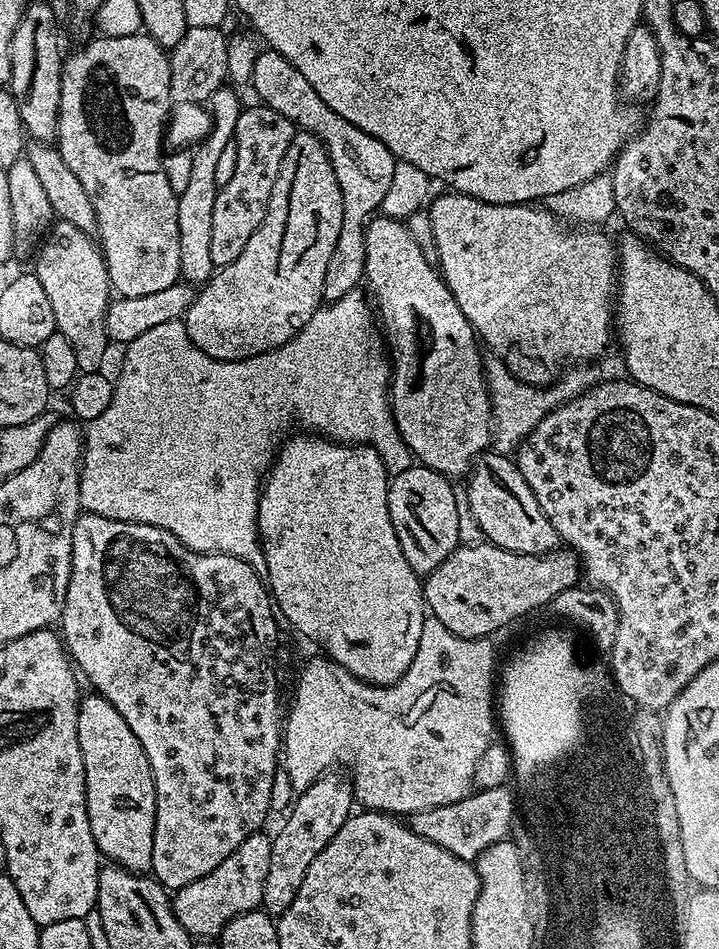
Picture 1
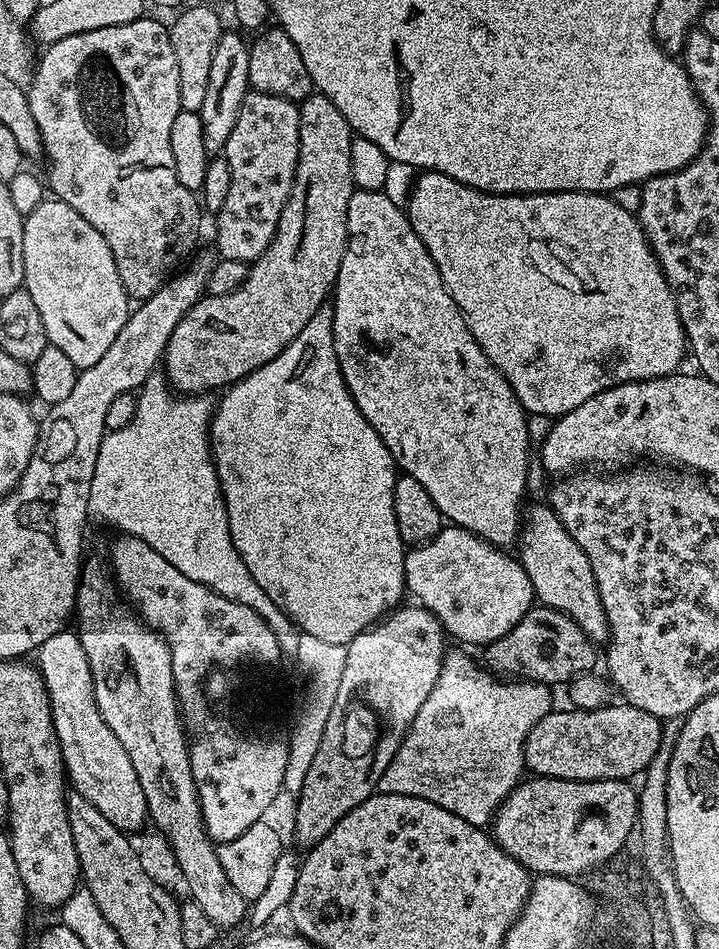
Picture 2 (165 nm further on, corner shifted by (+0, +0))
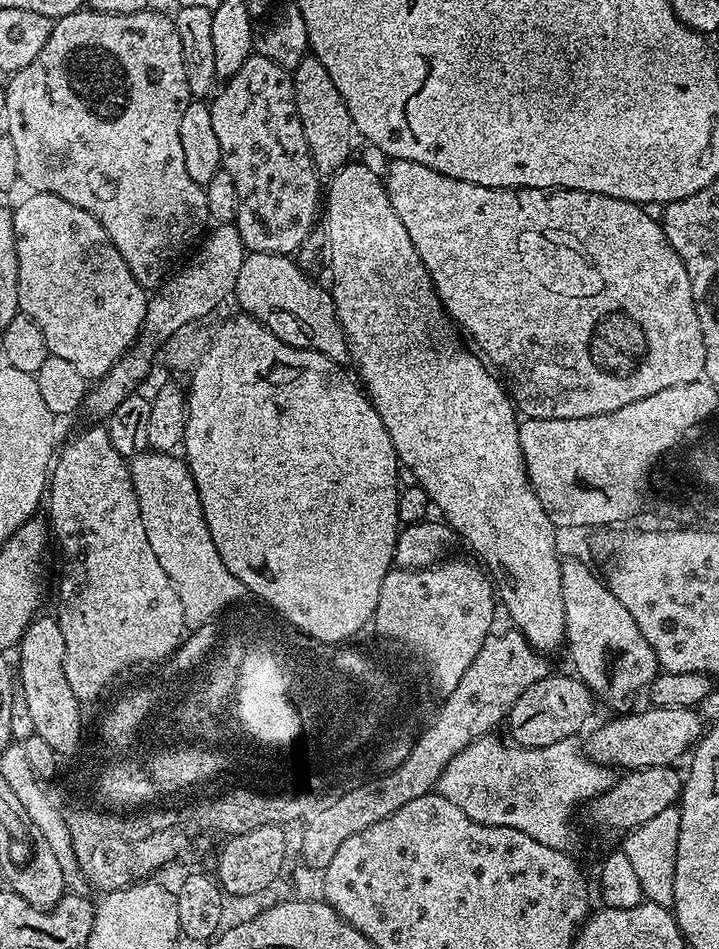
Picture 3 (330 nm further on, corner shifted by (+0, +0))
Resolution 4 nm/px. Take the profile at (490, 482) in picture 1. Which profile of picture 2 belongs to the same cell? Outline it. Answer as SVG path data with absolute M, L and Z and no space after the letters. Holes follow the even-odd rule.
M541 502L529 512L527 509L518 544L524 547L518 552L518 559L536 591L536 600L543 607L553 608L574 618L574 622L578 622L578 626L582 626L582 630L594 642L607 641L610 636L608 619L600 601L594 570L590 570L590 558L586 558L586 554L582 554L582 546L570 538L566 526L562 526L552 507Z

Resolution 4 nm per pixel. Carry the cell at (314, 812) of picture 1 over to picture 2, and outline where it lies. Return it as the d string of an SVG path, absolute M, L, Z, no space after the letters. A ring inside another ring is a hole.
M419 606L404 607L393 608L379 623L355 636L346 646L346 664L337 698L320 735L318 754L314 754L314 762L310 762L310 770L306 770L306 782L302 782L302 790L298 793L296 840L301 849L307 850L326 838L326 834L330 834L330 830L334 830L336 823L350 814L354 806L374 795L382 774L396 756L414 718L422 710L430 690L434 690L434 682L438 682L446 655L444 628L430 610Z

